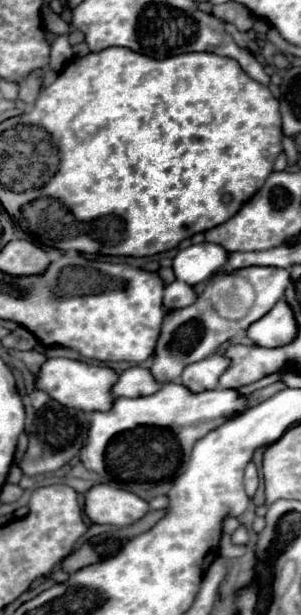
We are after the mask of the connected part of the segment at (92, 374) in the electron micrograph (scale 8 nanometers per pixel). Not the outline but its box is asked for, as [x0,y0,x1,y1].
[35,359,117,413]

